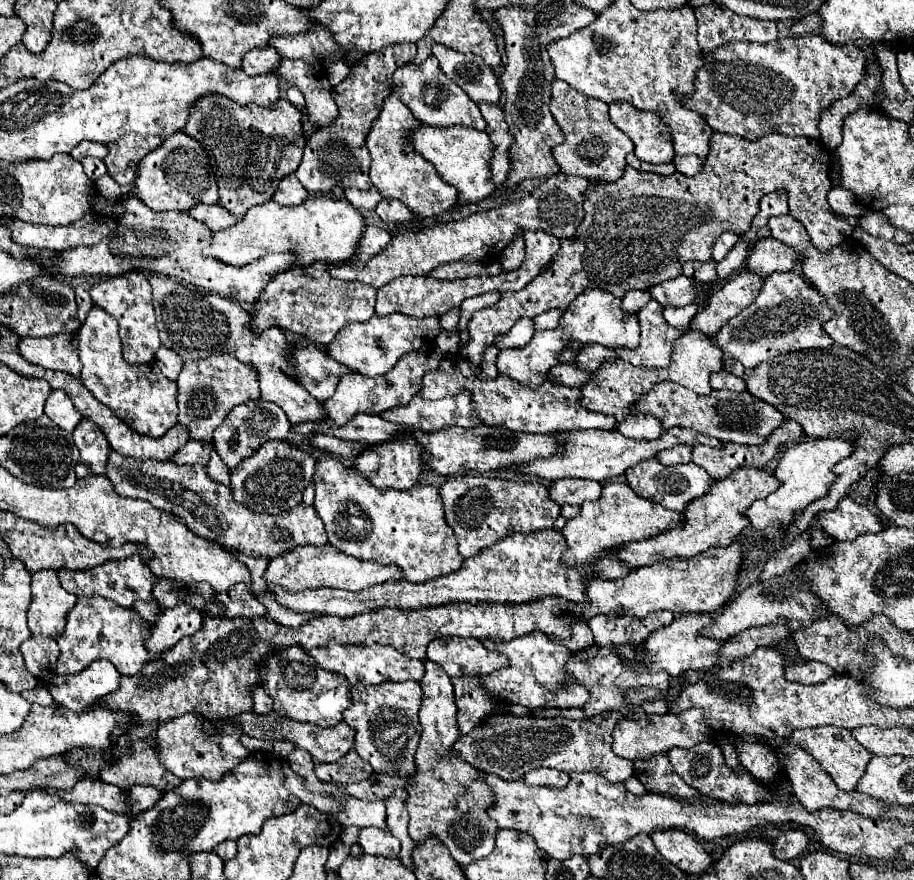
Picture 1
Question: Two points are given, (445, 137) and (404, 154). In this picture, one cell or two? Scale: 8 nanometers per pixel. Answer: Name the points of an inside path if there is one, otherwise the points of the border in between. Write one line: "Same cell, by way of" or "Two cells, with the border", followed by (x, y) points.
Two cells, with the border (423, 123), (409, 133), (408, 140), (420, 156), (423, 156), (434, 165), (440, 178), (458, 190), (457, 201)

